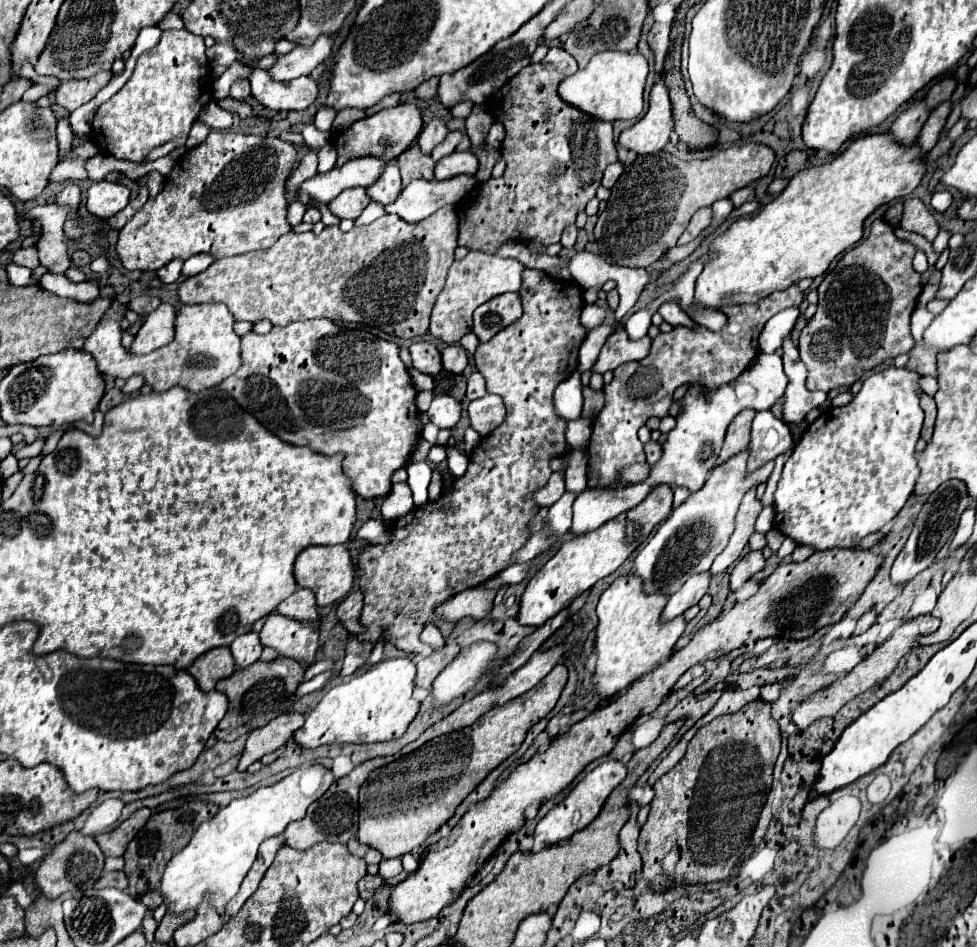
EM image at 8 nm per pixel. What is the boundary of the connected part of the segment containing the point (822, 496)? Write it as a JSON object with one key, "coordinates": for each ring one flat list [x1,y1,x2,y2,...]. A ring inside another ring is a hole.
{"coordinates":[[880,365,870,373,848,405,830,407,808,425,788,457,774,493,774,529,794,539,798,545,824,551,832,547,854,547,898,515,912,495,920,473,916,459,916,443,924,419,920,407,920,379,922,375,908,365]]}

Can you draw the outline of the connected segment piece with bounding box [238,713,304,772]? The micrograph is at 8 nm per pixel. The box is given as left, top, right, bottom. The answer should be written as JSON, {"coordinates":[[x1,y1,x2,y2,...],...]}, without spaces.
{"coordinates":[[288,713,288,715,282,715,282,717,274,719,274,721,270,721,268,725,264,725,260,729,254,729,248,735,246,749,240,755,238,771,246,771,250,763,260,761,266,753,272,753,280,745,284,745,292,737,292,733,302,727,302,723,304,723,304,717,302,715]]}

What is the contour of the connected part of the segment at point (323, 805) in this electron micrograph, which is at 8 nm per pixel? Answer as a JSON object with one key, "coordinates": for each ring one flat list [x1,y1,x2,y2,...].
{"coordinates":[[400,753,392,755,392,757,378,757,378,759,364,761,362,765,354,767,346,777,334,781,330,785,330,789,318,801,314,801,310,805,310,809,302,821,294,821,284,829,284,833,282,833,284,845,288,845,292,849,308,849,310,845,316,845,322,841,348,843,350,839,354,839,358,833,358,789,360,789,360,785,366,781,366,777,372,769,382,767,382,765,386,765,398,757,400,757]]}

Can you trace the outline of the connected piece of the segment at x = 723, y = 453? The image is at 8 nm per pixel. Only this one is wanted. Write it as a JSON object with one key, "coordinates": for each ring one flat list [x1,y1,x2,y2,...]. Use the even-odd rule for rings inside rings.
{"coordinates":[[744,409,730,423,730,429,728,429,728,433,724,437,724,445,720,449,716,465,728,461,730,457,734,457,736,453,740,453,740,451,744,451,748,447,748,441,750,441,750,423,752,423,754,413,756,413,754,409]]}

